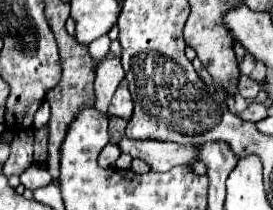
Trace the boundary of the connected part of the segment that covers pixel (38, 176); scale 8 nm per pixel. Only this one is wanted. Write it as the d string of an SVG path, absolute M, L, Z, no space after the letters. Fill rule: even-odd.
M30 165L22 175L20 175L20 183L28 189L28 191L36 191L40 187L46 187L52 183L50 173L46 171L46 167L34 167Z

